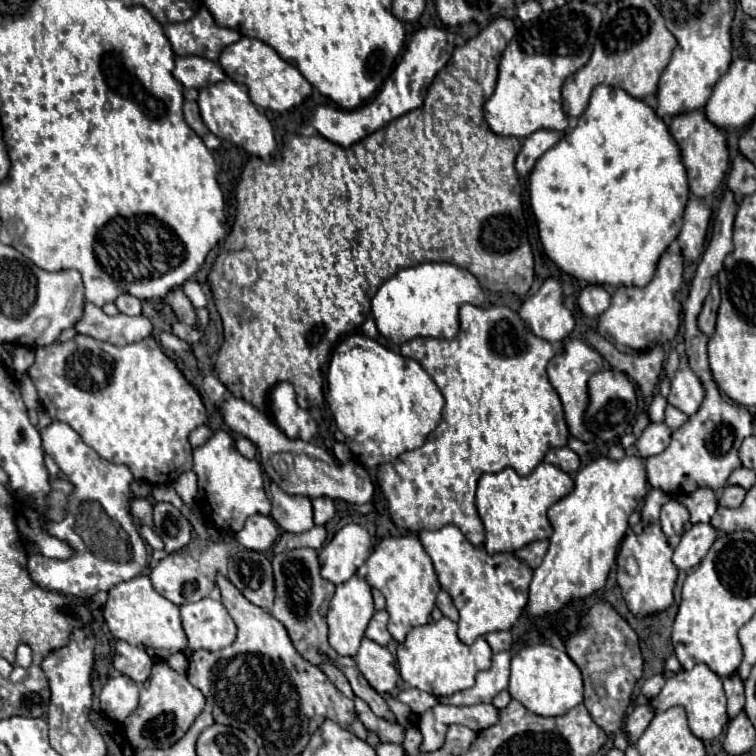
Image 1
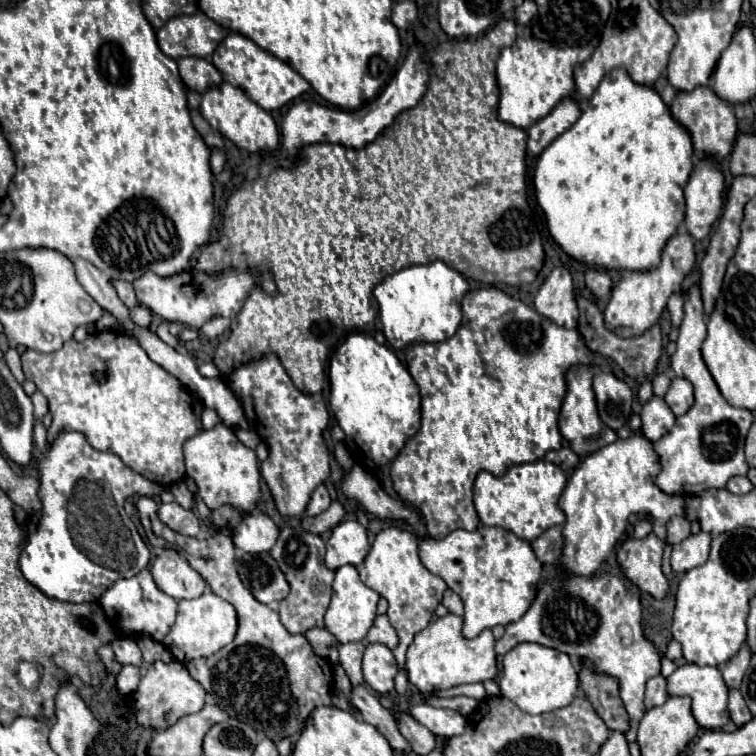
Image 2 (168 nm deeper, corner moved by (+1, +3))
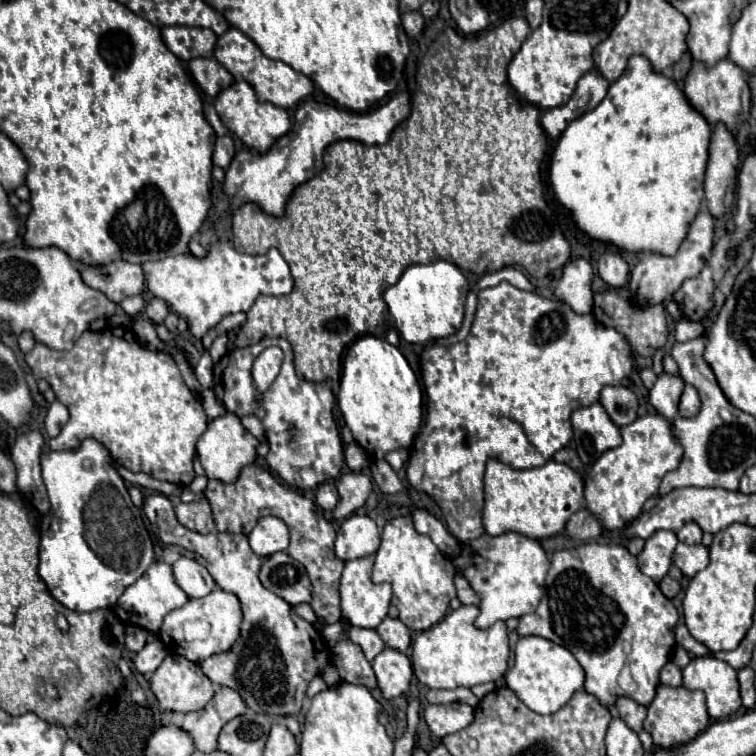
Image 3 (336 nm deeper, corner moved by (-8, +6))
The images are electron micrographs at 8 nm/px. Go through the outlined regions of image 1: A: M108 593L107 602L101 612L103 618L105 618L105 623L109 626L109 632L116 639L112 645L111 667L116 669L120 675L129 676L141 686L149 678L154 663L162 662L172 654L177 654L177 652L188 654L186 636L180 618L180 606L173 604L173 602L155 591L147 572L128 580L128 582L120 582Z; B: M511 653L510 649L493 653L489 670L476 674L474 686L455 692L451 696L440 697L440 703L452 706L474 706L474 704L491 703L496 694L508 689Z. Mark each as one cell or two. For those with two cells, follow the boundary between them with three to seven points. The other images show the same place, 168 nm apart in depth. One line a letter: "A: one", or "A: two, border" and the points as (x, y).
A: two, border (116, 639), (139, 646), (154, 662)
B: one

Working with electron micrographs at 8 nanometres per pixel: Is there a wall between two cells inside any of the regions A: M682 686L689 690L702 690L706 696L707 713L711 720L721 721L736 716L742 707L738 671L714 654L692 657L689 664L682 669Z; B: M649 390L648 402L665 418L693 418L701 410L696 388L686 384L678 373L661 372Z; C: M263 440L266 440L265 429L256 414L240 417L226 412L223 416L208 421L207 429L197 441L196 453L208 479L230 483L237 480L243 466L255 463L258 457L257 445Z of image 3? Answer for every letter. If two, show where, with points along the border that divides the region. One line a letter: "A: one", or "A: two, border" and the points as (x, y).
A: one
B: two, border (686, 384), (680, 393), (677, 407), (678, 416)
C: two, border (240, 417), (240, 423), (260, 442)

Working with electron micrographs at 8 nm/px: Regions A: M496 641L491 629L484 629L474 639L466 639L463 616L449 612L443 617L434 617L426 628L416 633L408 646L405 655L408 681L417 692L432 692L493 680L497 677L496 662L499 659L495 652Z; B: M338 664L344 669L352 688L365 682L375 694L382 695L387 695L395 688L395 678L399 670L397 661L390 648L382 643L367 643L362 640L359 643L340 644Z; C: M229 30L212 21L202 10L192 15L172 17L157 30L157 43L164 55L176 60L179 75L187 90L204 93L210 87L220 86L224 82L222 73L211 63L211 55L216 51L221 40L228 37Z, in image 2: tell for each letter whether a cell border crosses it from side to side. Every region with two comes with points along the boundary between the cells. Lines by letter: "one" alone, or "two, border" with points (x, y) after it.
A: one
B: two, border (367, 643), (363, 649), (360, 664), (364, 681)
C: two, border (209, 59), (207, 57), (189, 55), (176, 60)

